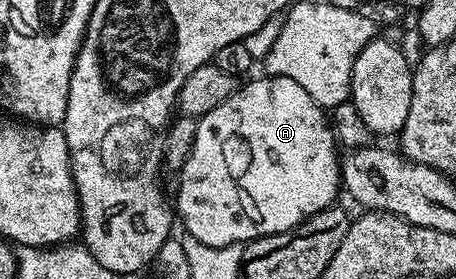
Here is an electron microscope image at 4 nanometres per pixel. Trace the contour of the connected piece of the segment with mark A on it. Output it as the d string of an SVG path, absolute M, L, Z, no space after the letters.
M261 77L247 86L239 85L238 91L228 96L224 104L216 104L212 112L197 119L192 150L177 175L176 214L180 226L203 244L245 244L269 234L288 232L316 212L335 205L334 197L340 194L339 147L323 108L296 81Z

